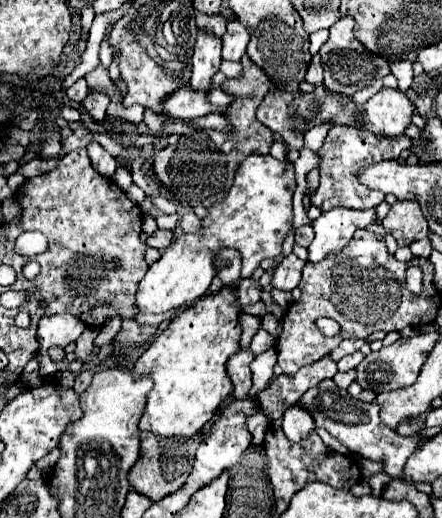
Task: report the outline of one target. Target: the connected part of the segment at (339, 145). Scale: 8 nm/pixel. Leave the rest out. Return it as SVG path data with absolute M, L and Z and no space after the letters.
M332 127L326 135L324 145L320 147L320 187L312 197L312 205L328 211L332 207L348 207L348 209L372 209L380 201L384 201L382 191L366 189L358 181L358 173L372 163L384 159L398 159L400 153L410 147L408 137L374 137L374 133L356 129L356 127Z

